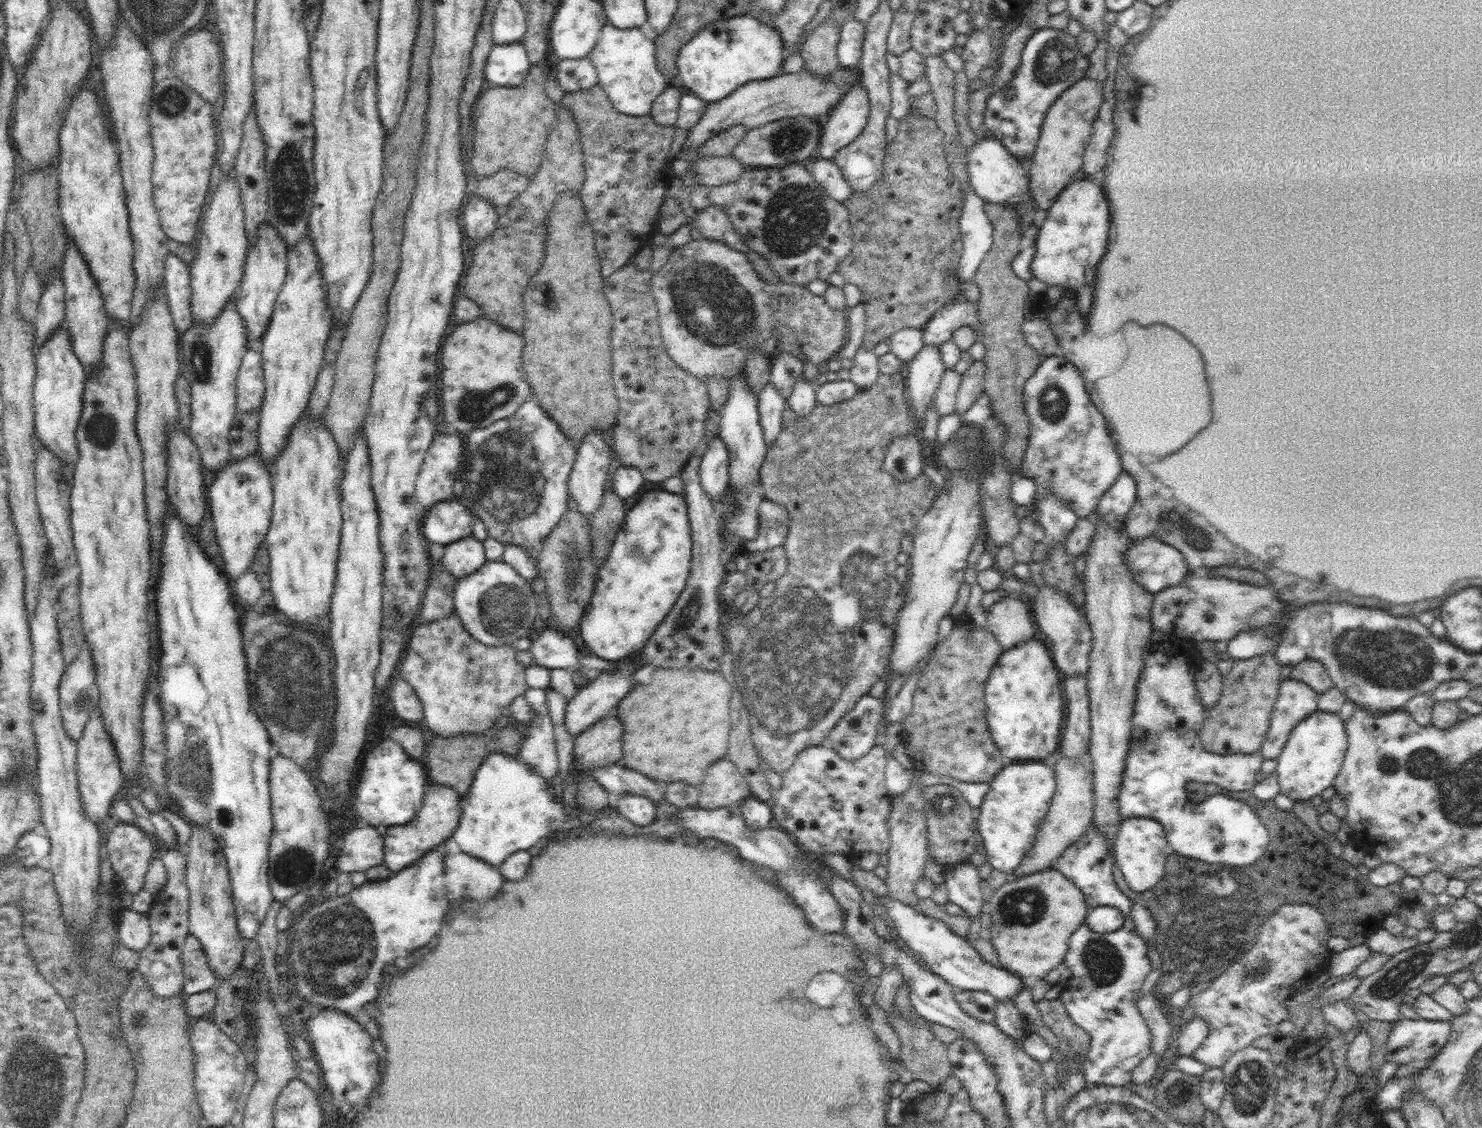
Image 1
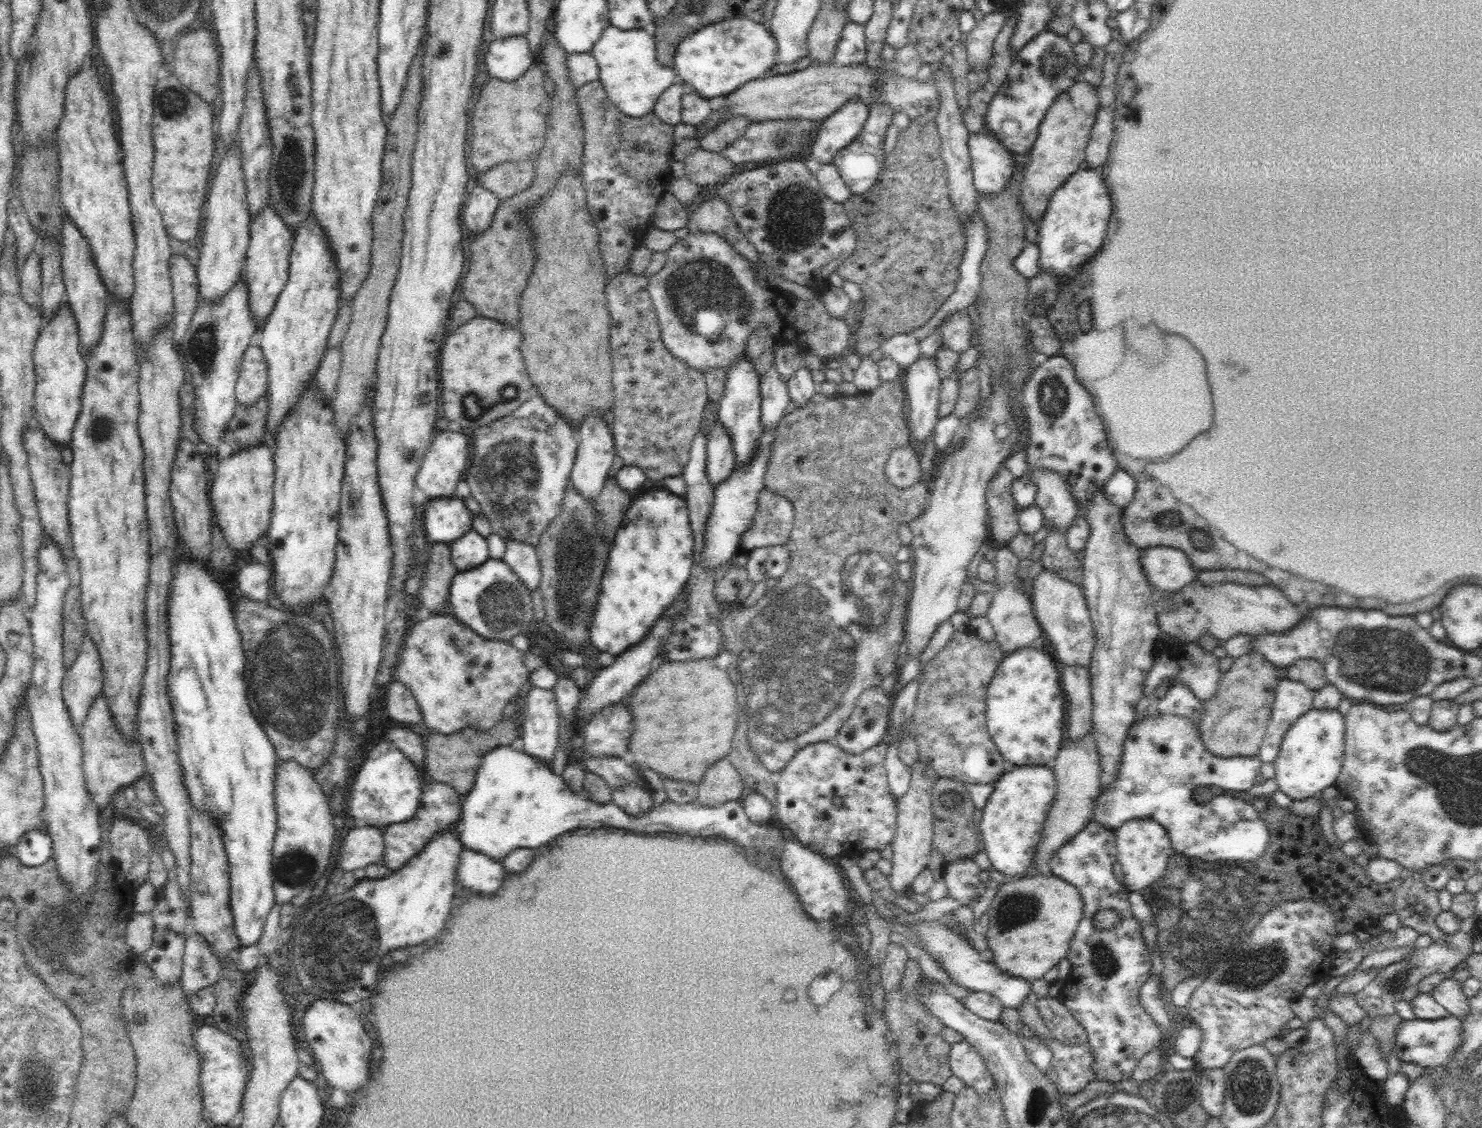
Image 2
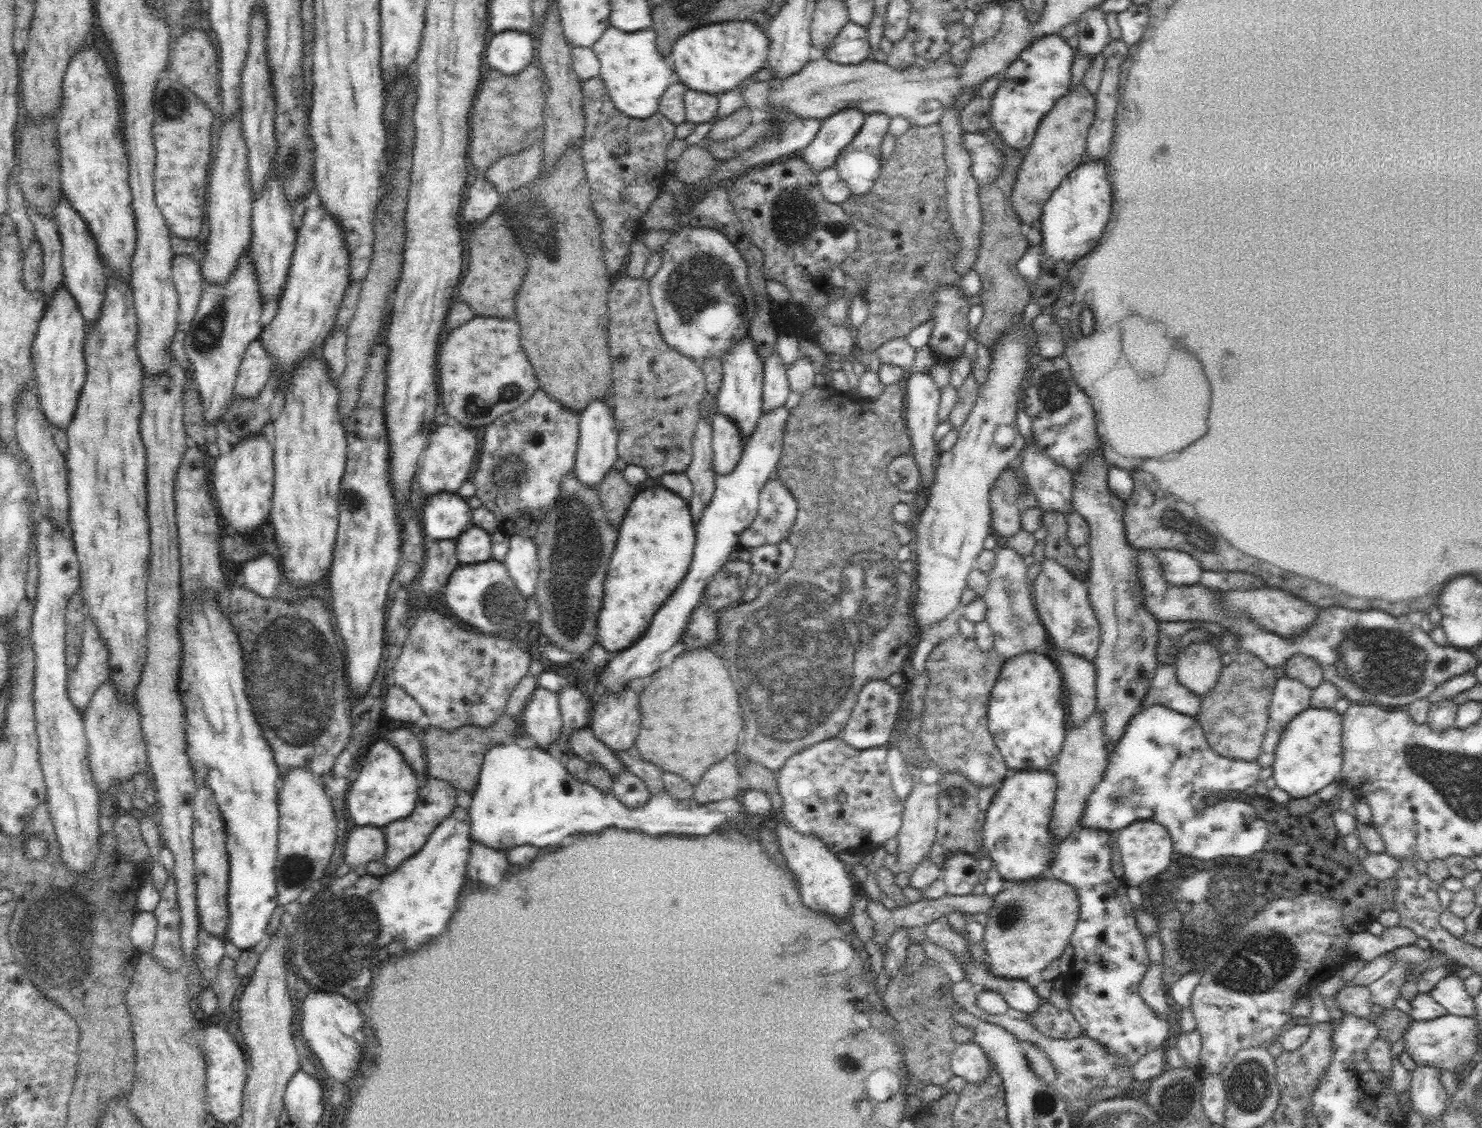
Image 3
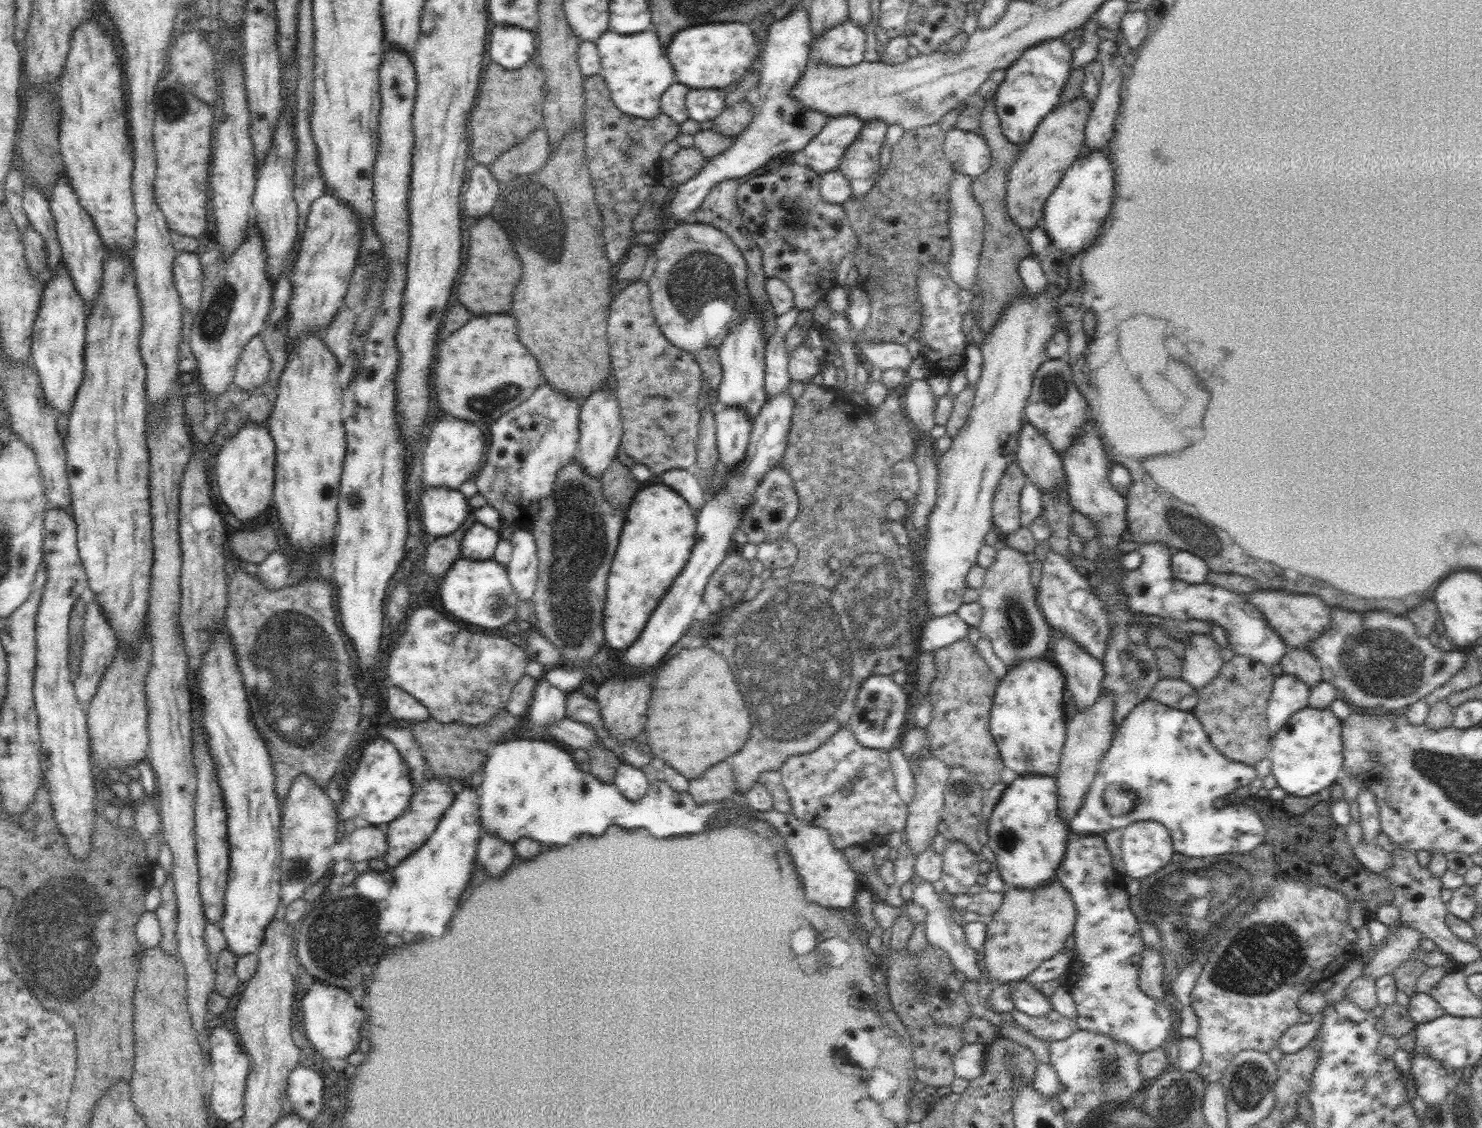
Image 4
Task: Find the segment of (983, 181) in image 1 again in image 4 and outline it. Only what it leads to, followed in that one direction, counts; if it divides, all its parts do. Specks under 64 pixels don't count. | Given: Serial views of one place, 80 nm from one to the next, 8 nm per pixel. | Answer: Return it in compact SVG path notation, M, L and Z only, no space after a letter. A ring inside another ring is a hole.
M957 126L947 129L943 149L945 157L954 170L962 171L969 177L980 176L990 168L991 150L986 139L979 132L960 130Z

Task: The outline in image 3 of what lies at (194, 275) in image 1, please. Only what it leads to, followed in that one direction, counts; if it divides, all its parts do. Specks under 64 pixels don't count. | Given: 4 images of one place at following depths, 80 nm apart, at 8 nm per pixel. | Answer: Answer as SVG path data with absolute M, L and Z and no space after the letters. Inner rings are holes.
M241 110L232 118L223 120L220 127L220 145L216 162L208 182L208 224L210 235L204 244L205 261L201 265L203 278L212 284L224 284L237 269L239 258L251 244L251 210L253 192L248 166L248 151L242 134Z

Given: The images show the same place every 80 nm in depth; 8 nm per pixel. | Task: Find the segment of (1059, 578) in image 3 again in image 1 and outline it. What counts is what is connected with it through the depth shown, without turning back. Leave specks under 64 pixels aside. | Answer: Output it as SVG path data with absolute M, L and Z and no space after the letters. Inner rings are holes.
M1046 582L1044 587L1038 591L1038 596L1034 598L1032 617L1038 630L1044 632L1048 642L1050 642L1052 660L1060 670L1062 677L1074 674L1086 676L1090 667L1089 656L1093 643L1093 634L1089 623L1082 620L1085 611L1077 604L1072 603L1070 595L1066 595L1066 590L1052 588Z

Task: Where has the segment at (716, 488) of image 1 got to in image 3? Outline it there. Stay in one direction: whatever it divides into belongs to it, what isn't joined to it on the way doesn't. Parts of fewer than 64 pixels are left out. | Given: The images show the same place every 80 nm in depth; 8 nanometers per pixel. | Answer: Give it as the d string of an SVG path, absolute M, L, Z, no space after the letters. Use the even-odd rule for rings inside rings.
M719 410L710 418L712 425L712 464L717 475L728 475L731 473L744 452L744 441L741 439L739 426L729 416L724 416Z

